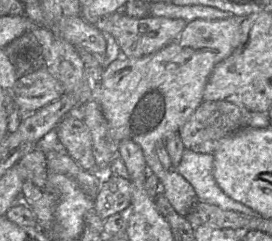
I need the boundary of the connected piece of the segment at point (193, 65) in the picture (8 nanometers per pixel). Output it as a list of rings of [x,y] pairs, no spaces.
[[[230,16],[221,20],[193,20],[187,24],[176,40],[159,51],[137,59],[121,56],[107,64],[101,73],[101,100],[99,105],[108,122],[109,133],[113,143],[118,148],[119,142],[124,139],[130,139],[141,147],[149,171],[159,178],[164,187],[164,194],[175,211],[185,217],[198,201],[198,198],[193,187],[182,175],[174,169],[169,171],[163,169],[157,156],[157,149],[165,143],[169,135],[181,129],[204,101],[203,92],[205,85],[214,67],[229,57],[237,47],[241,19]]]

